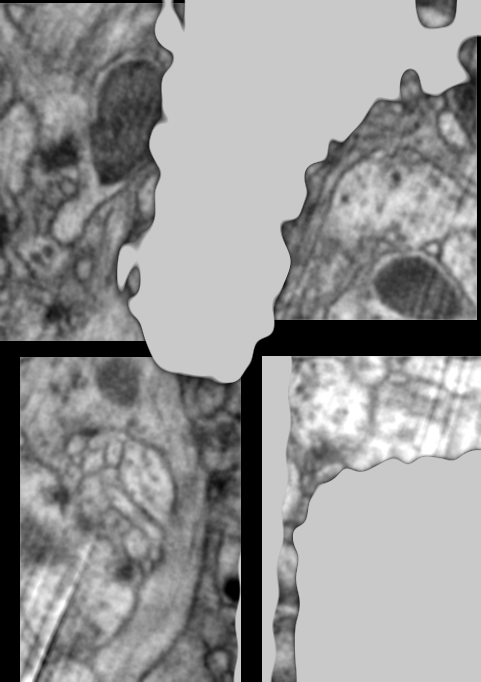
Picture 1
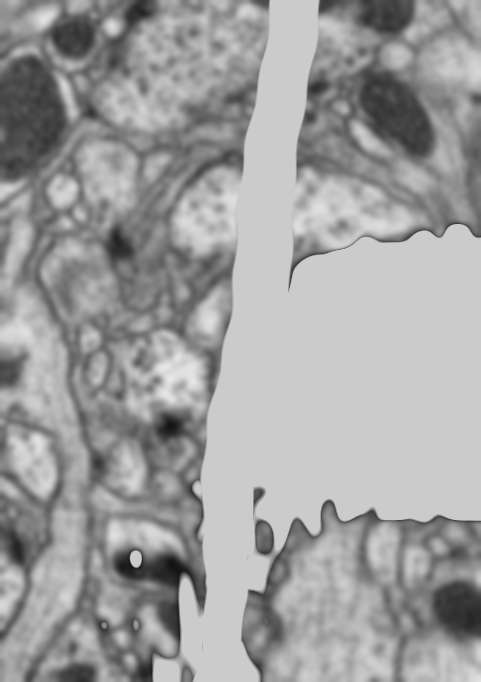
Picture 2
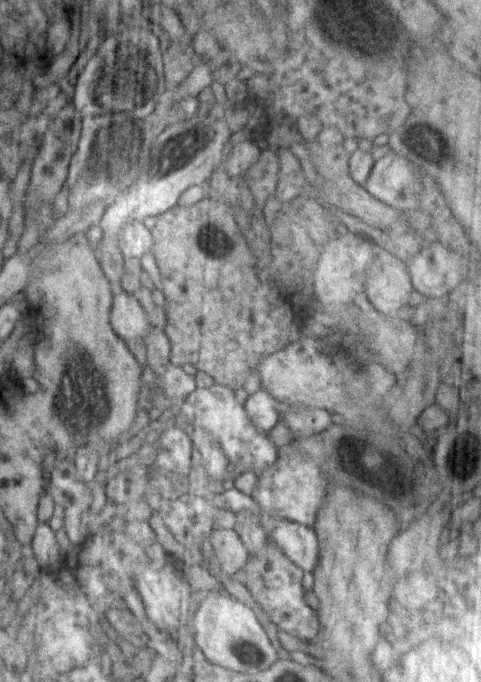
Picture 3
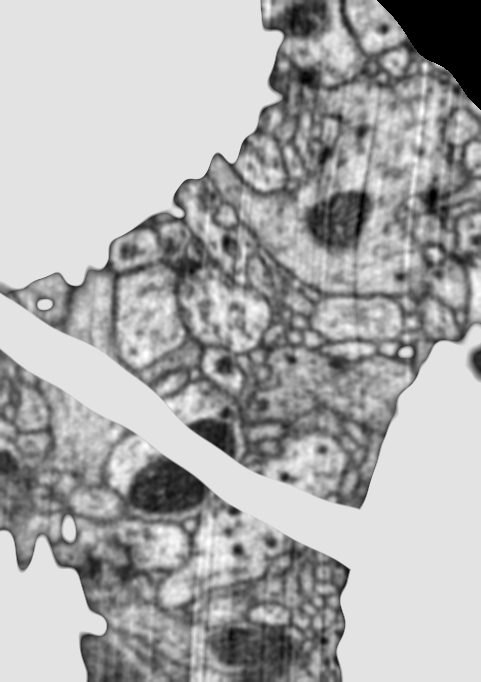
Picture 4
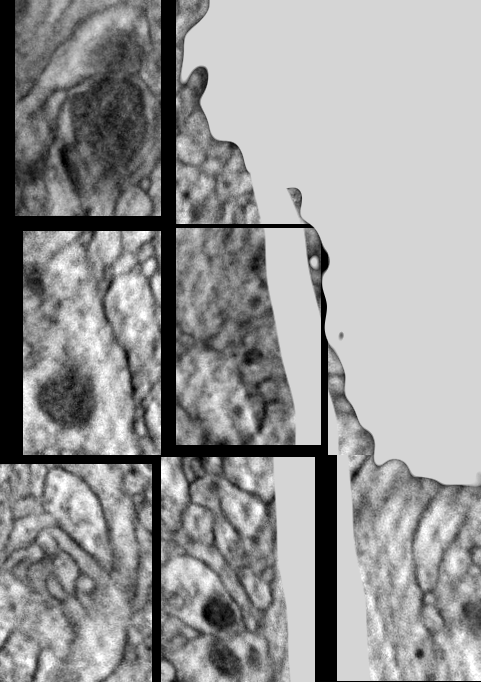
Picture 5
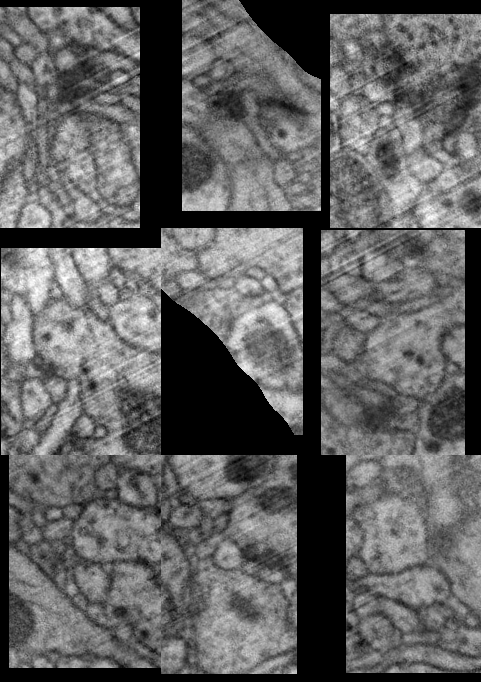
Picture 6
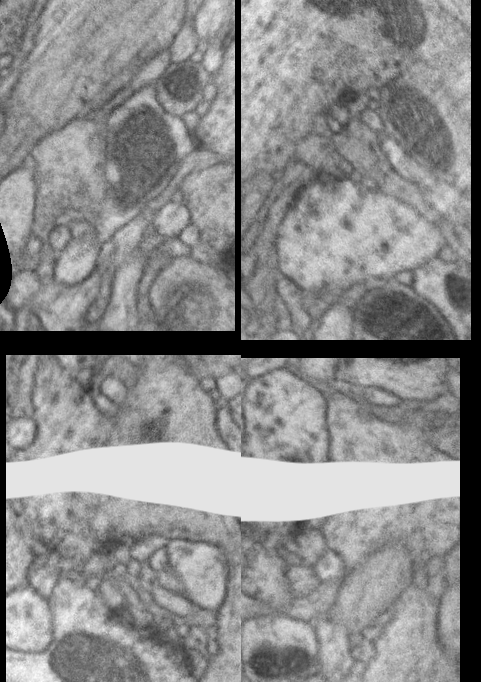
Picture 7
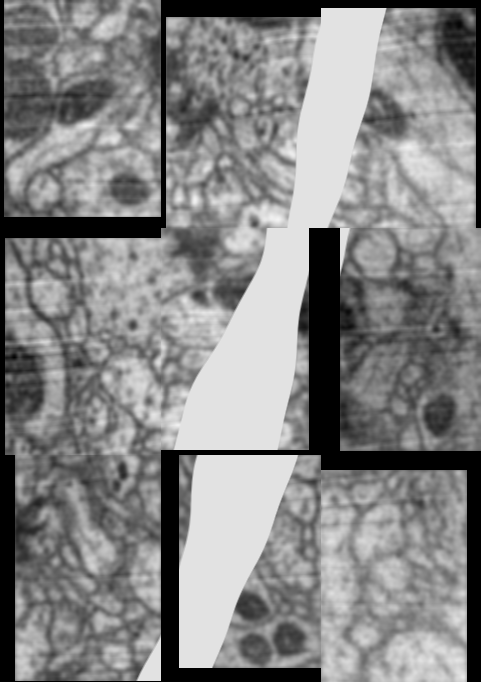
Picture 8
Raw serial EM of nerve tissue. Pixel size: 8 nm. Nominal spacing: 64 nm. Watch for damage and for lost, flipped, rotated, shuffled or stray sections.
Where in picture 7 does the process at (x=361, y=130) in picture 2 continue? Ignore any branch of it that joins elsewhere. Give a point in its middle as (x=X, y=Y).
(x=399, y=160)

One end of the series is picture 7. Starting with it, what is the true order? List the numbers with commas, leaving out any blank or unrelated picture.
7, 2, 1, 4, 5, 6, 8, 3

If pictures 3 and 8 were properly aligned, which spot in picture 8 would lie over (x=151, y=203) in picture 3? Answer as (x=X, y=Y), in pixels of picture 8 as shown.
(x=55, y=151)

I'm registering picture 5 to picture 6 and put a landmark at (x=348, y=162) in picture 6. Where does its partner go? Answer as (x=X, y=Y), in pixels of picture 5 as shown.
(x=132, y=91)

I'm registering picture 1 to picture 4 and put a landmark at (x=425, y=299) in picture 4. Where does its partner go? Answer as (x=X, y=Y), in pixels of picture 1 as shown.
(x=114, y=246)

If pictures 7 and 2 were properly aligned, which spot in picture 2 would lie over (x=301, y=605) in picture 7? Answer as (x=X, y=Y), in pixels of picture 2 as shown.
(x=170, y=511)

